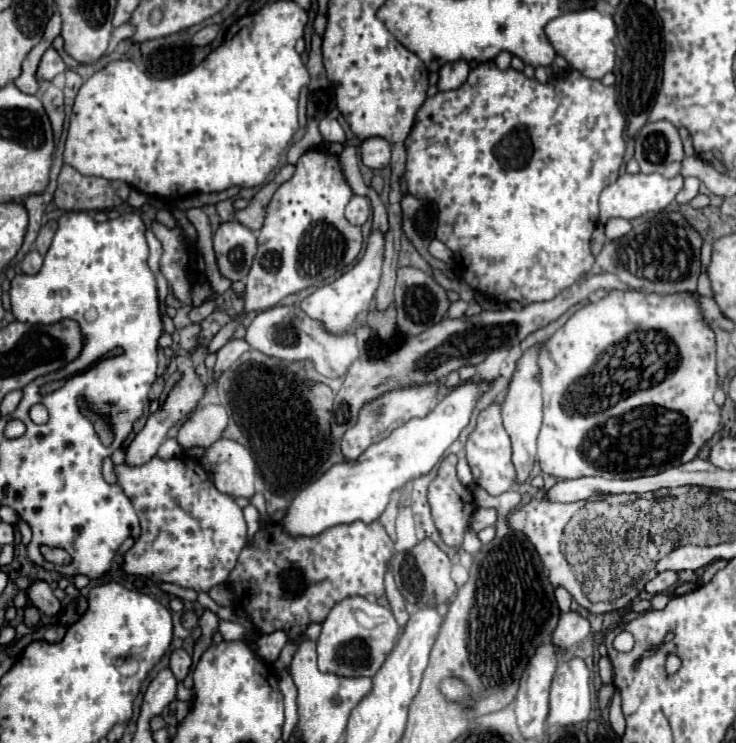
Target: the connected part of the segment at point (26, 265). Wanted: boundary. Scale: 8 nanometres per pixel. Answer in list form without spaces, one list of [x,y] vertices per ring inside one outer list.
[[[32,250],[32,252],[28,252],[26,256],[24,256],[24,260],[22,260],[22,272],[24,274],[36,274],[40,268],[42,268],[42,256],[36,252],[36,250]]]

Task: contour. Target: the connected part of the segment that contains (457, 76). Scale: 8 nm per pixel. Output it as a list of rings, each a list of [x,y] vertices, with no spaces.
[[[464,60],[444,64],[438,72],[438,90],[454,90],[456,86],[462,86],[468,78],[468,72],[470,68]]]

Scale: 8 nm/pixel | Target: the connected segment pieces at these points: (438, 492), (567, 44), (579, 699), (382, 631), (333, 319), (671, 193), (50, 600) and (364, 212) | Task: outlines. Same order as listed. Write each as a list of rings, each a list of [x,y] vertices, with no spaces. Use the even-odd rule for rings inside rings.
[[[450,454],[442,460],[440,468],[438,468],[438,474],[436,478],[430,482],[428,486],[428,504],[430,504],[430,510],[432,510],[432,518],[436,522],[436,528],[442,536],[442,540],[448,544],[448,546],[460,546],[462,544],[462,538],[464,538],[464,532],[468,528],[468,520],[474,512],[474,500],[472,500],[472,494],[466,486],[460,484],[460,480],[456,478],[456,456]]]
[[[586,8],[578,12],[566,12],[544,28],[548,42],[556,50],[558,56],[562,56],[574,70],[584,74],[586,78],[600,80],[606,72],[614,68],[616,60],[616,48],[614,48],[614,38],[616,38],[616,28],[612,22],[612,16],[600,14],[596,8]]]
[[[582,658],[560,662],[550,690],[548,724],[576,724],[590,714],[590,670]]]
[[[346,598],[338,602],[322,622],[322,632],[316,642],[320,672],[346,678],[372,678],[384,664],[386,656],[392,652],[398,630],[400,628],[392,610],[378,602],[370,602],[366,598]]]
[[[370,230],[366,252],[358,260],[358,264],[354,268],[350,268],[346,274],[342,274],[338,280],[334,280],[332,284],[318,288],[308,298],[304,298],[300,302],[300,308],[310,318],[322,320],[324,326],[328,326],[328,330],[332,330],[332,334],[342,334],[344,330],[350,330],[356,324],[358,314],[368,312],[374,302],[374,294],[376,294],[380,274],[382,274],[382,256],[384,256],[384,234],[380,230]]]
[[[622,174],[616,182],[608,184],[600,194],[600,222],[606,222],[608,218],[638,218],[648,212],[660,212],[664,210],[674,196],[682,190],[684,178],[676,176],[672,180],[660,176],[660,174]]]
[[[34,580],[28,586],[28,598],[46,616],[56,616],[60,612],[60,602],[52,594],[52,588],[48,586],[48,582],[44,580]]]
[[[352,196],[352,200],[346,206],[346,218],[348,222],[362,226],[370,216],[370,202],[364,196]]]

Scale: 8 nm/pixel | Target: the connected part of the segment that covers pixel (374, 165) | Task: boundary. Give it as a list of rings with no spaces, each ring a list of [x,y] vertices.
[[[378,136],[366,138],[360,146],[360,156],[368,168],[380,170],[390,164],[390,142],[384,138],[378,138]]]

